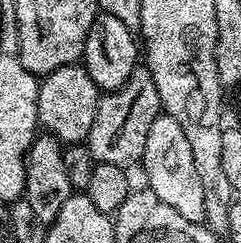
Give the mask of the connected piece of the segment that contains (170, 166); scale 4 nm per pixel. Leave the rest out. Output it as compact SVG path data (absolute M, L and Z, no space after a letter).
M161 114L156 117L154 126L150 126L150 134L146 134L143 168L148 175L146 186L158 194L166 206L174 206L174 210L178 210L182 218L190 218L190 222L204 223L206 210L202 206L202 182L198 170L194 170L194 154L190 154L190 142L186 142L186 133L174 118Z

